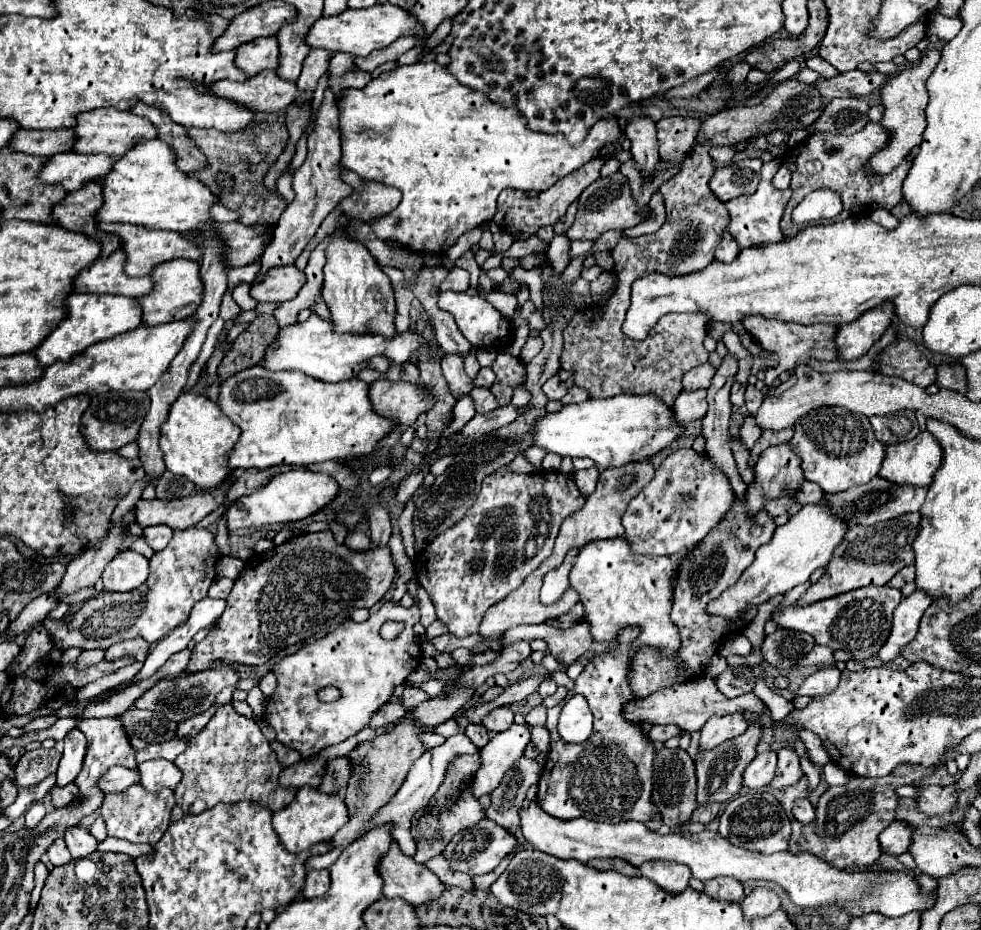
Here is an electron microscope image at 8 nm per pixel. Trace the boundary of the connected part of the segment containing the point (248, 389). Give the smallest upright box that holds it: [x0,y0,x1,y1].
[218,367,390,469]

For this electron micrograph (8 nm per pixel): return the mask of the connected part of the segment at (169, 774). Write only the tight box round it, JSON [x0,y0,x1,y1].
[138,759,182,791]

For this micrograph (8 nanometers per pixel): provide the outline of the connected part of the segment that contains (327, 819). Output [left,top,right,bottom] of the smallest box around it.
[272,789,348,853]

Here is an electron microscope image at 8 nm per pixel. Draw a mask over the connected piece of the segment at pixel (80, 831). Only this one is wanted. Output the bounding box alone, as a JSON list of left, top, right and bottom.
[64,825,96,859]

